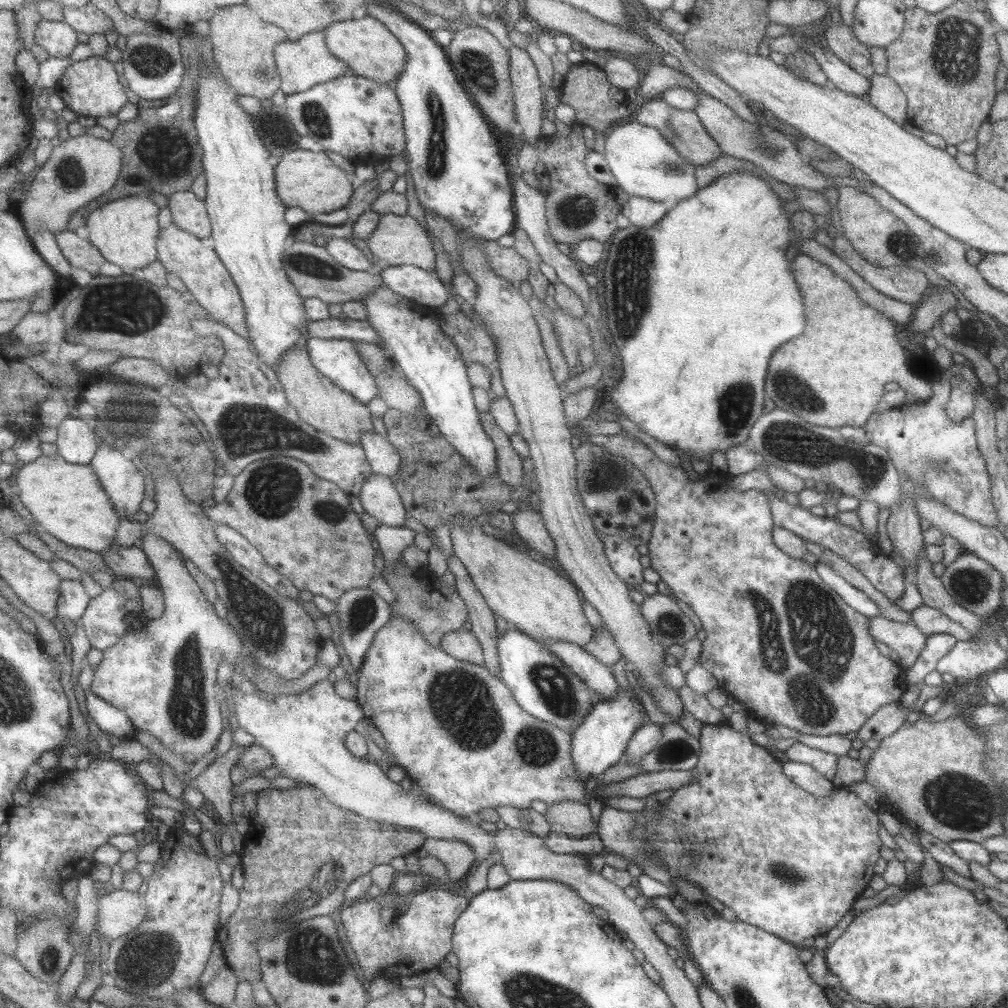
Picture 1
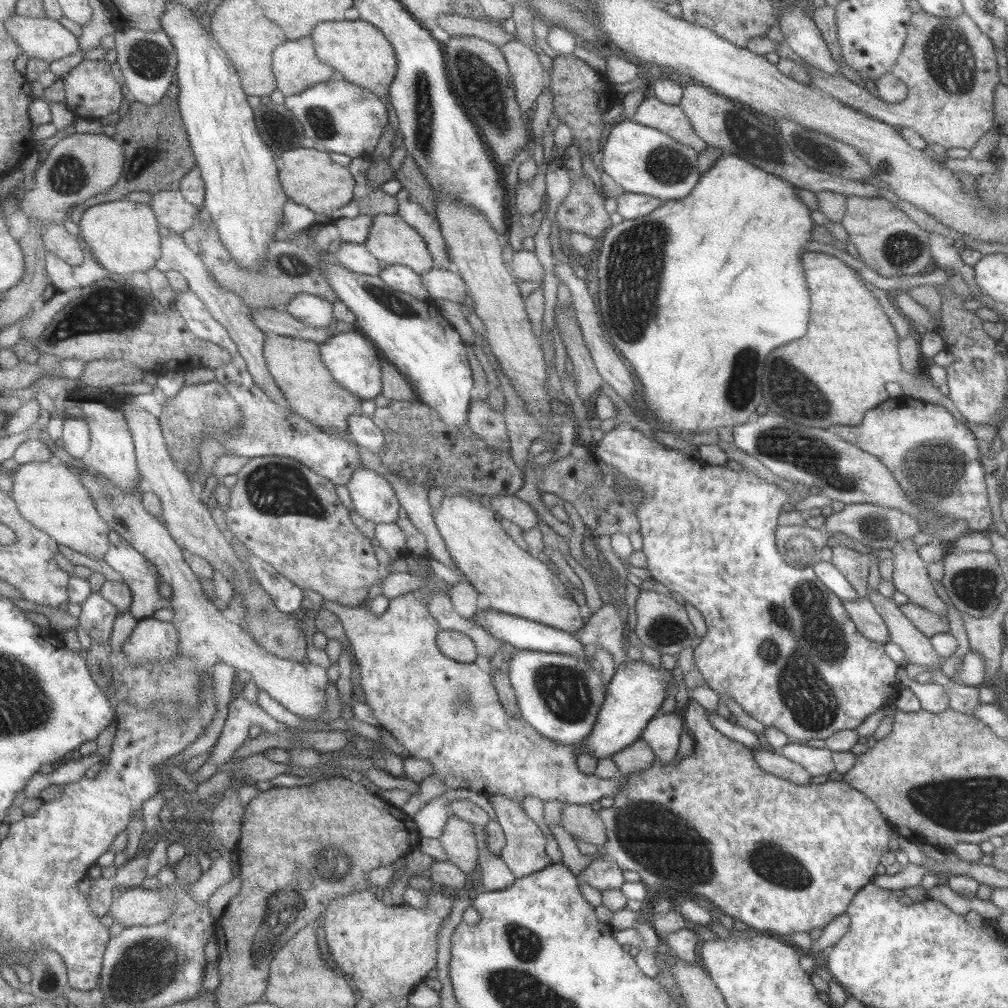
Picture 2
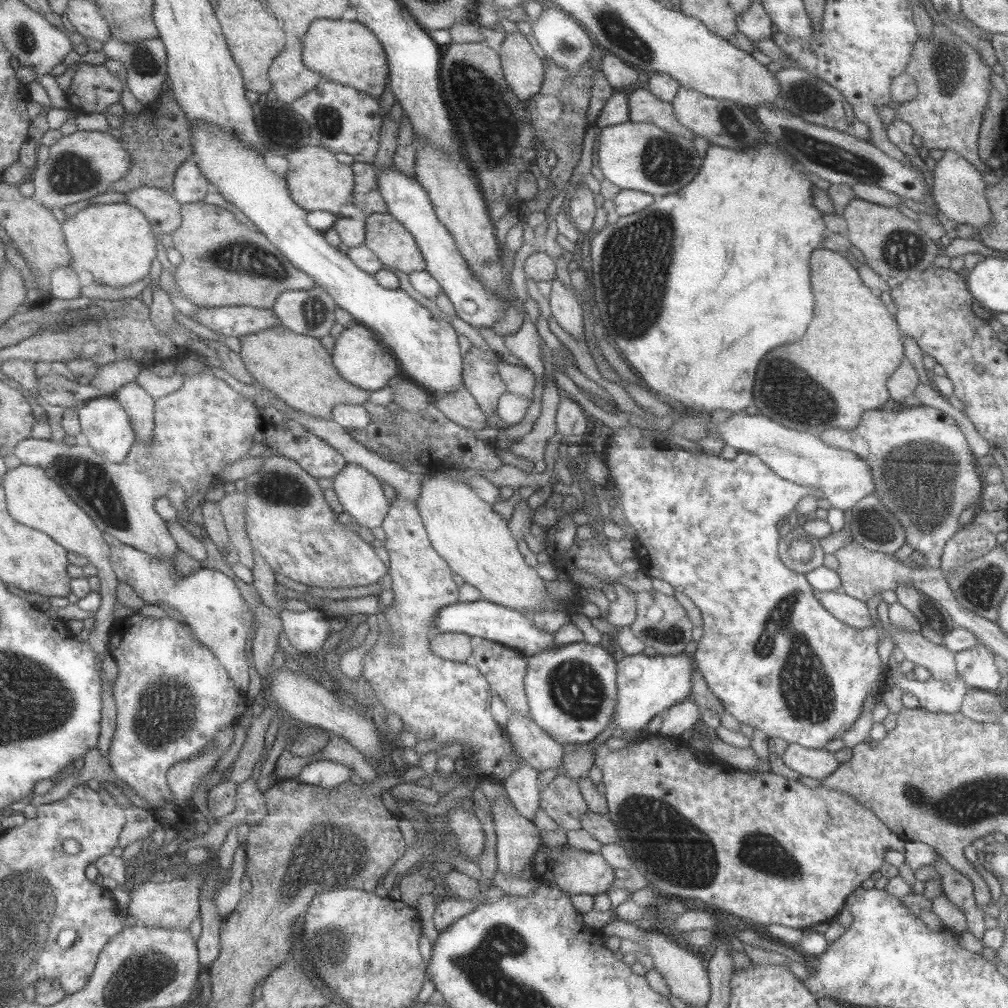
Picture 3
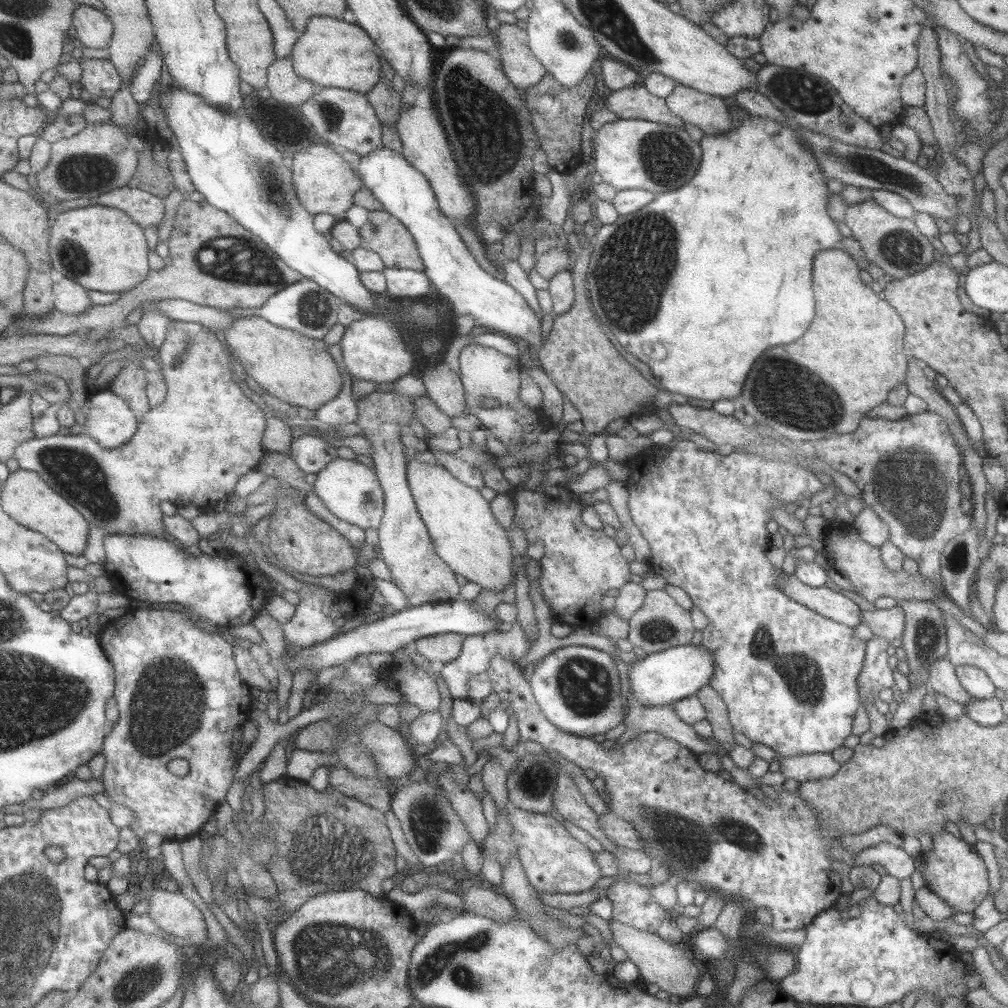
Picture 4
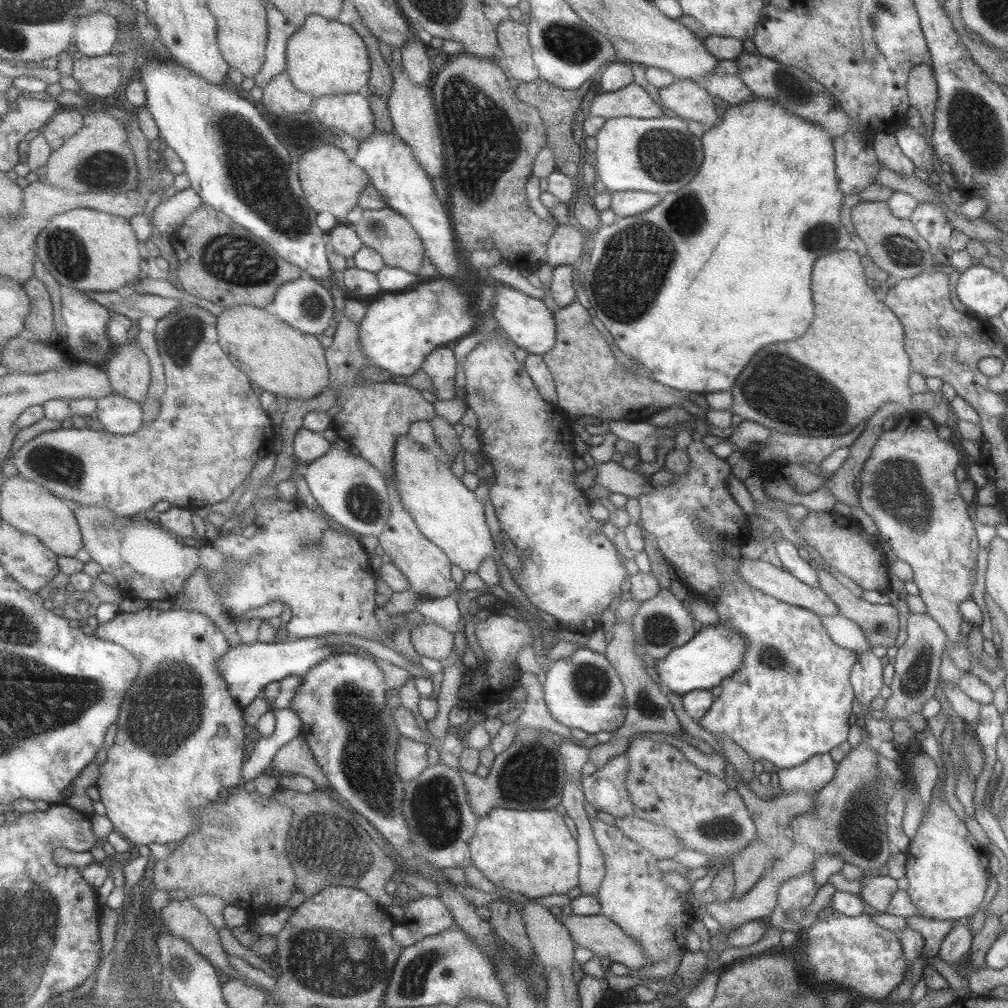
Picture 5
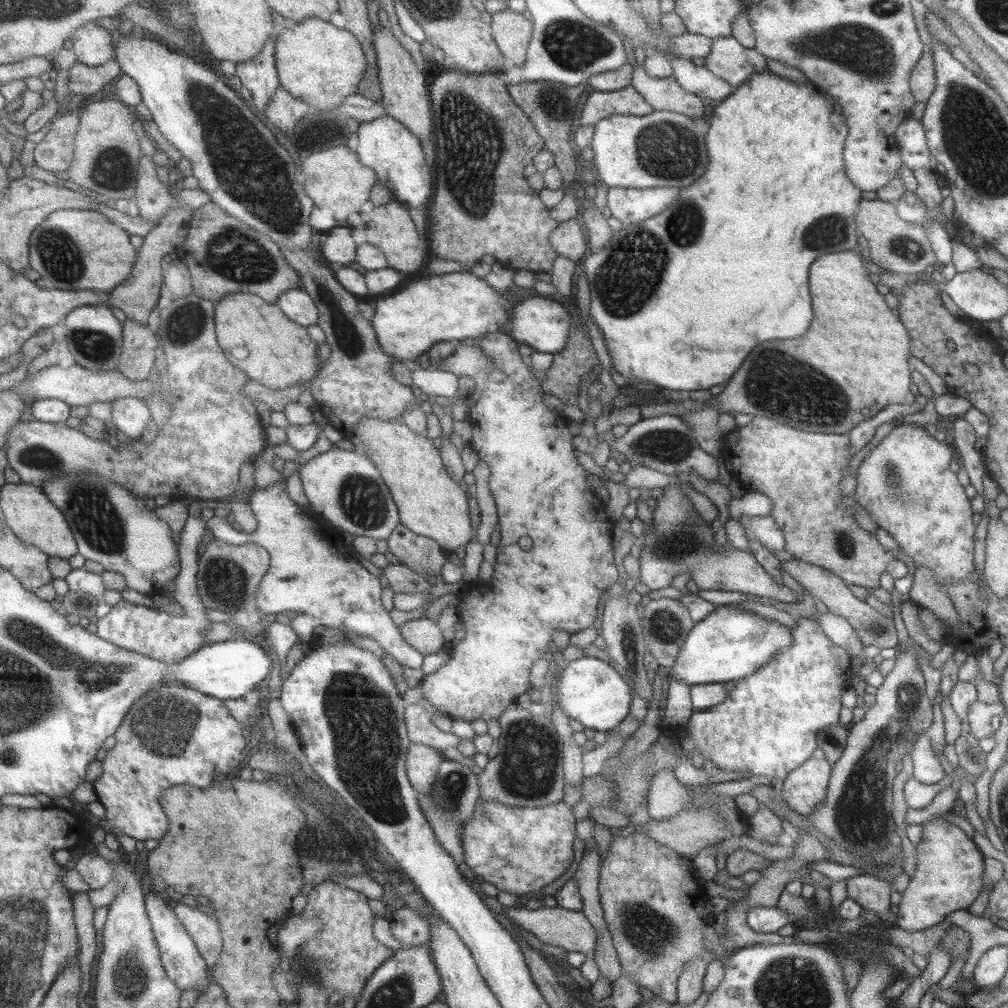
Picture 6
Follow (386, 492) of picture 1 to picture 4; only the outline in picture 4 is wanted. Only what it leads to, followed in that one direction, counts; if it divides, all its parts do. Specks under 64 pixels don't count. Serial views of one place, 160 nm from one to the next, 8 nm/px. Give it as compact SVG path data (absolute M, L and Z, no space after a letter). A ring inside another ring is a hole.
M341 456L331 461L325 469L316 474L313 491L323 499L335 516L357 528L378 528L382 522L383 492L379 488L377 475L367 466L355 461L343 459Z

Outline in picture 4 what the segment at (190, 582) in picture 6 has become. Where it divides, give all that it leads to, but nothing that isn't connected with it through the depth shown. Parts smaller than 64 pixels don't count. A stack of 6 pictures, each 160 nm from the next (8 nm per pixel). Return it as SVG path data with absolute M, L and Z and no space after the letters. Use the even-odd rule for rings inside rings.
M149 608L136 610L106 622L99 635L100 641L109 651L116 666L117 686L114 698L119 710L119 721L109 731L102 750L107 759L106 769L103 770L102 774L102 782L106 791L104 795L111 804L117 803L126 806L137 815L137 819L131 823L130 828L141 840L147 838L149 834L157 834L163 840L179 842L187 837L198 835L202 831L203 824L207 824L211 820L211 816L217 811L219 802L225 801L225 796L229 794L229 790L233 786L239 763L237 755L235 756L235 750L233 750L235 734L245 722L251 720L250 716L254 709L253 696L258 695L251 690L250 683L246 682L238 669L238 663L234 657L234 645L229 644L225 638L221 638L219 633L205 632L189 614L172 612L171 610L161 612L154 609L149 610ZM173 759L187 759L190 762L189 774L185 776L173 774L168 767Z

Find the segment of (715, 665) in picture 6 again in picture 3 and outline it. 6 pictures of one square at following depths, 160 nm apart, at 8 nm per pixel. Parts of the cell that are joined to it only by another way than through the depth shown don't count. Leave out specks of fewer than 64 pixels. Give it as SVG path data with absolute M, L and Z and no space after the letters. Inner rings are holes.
M681 651L674 655L646 656L642 652L639 654L625 655L616 663L616 705L610 727L618 730L618 735L622 730L642 730L647 726L649 720L657 714L664 714L670 706L689 698L691 688L691 675L694 670L698 670L694 655Z

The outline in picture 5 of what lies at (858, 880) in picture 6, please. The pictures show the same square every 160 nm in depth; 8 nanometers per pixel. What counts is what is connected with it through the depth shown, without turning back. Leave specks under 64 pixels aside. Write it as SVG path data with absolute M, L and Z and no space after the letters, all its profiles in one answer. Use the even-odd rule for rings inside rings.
M867 875L859 879L860 890L858 895L865 904L869 904L873 910L883 913L891 896L897 890L895 879L886 876ZM919 916L905 917L905 924L923 938L924 947L920 952L923 958L937 955L940 943L953 928L951 920L928 920Z

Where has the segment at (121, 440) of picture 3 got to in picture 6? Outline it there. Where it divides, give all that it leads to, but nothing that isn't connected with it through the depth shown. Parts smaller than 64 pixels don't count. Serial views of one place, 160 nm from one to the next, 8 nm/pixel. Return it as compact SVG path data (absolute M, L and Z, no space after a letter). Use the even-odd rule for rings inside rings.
M127 397L111 402L111 419L122 431L131 438L140 438L147 425L153 420L152 410L145 399Z

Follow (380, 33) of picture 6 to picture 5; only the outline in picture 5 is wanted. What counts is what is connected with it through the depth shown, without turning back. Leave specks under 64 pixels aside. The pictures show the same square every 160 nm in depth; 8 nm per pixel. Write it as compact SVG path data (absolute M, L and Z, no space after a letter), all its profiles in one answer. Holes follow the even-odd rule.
M393 62L389 63L388 67L391 71L392 85L385 101L392 130L407 143L419 166L430 177L439 177L443 172L443 146L432 94L426 87L413 84L403 67L395 67Z

